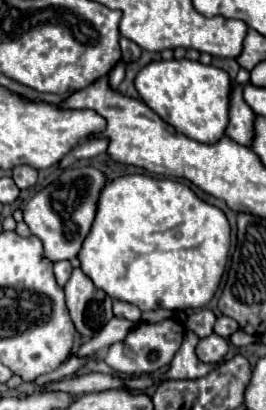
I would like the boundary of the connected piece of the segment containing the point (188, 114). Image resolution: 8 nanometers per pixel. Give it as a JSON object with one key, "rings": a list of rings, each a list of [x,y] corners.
{"rings":[[[188,59],[154,61],[138,73],[136,89],[142,95],[144,103],[152,111],[156,111],[166,123],[176,127],[180,133],[184,133],[200,143],[216,143],[224,137],[224,129],[228,127],[228,89],[232,89],[232,79],[226,71],[222,71],[214,65],[202,65],[200,61],[188,61]]]}

